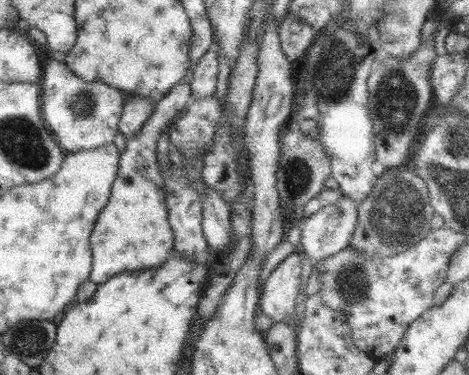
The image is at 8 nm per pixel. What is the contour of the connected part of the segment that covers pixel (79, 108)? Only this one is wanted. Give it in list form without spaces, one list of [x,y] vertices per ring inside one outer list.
[[[51,59],[43,70],[42,120],[57,136],[57,145],[66,153],[94,150],[112,144],[127,97],[115,86],[101,81],[85,82],[65,63]]]

